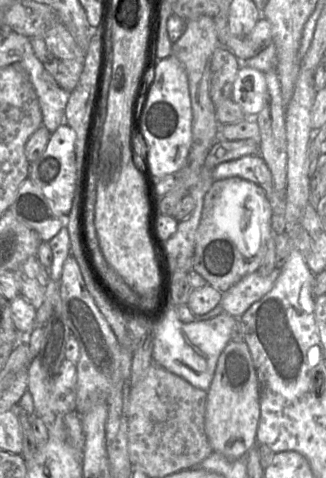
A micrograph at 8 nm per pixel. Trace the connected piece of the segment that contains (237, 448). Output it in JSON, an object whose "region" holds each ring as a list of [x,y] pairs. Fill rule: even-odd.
{"region":[[[230,341],[219,356],[207,391],[205,431],[213,451],[229,459],[246,457],[248,451],[257,444],[259,419],[259,385],[251,354],[245,341]]]}

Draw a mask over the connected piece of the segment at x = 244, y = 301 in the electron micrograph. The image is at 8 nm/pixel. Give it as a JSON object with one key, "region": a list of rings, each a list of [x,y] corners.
{"region":[[[275,268],[268,276],[261,276],[257,271],[244,276],[222,293],[220,304],[224,311],[235,318],[240,318],[252,304],[272,290],[280,273],[281,269]]]}

